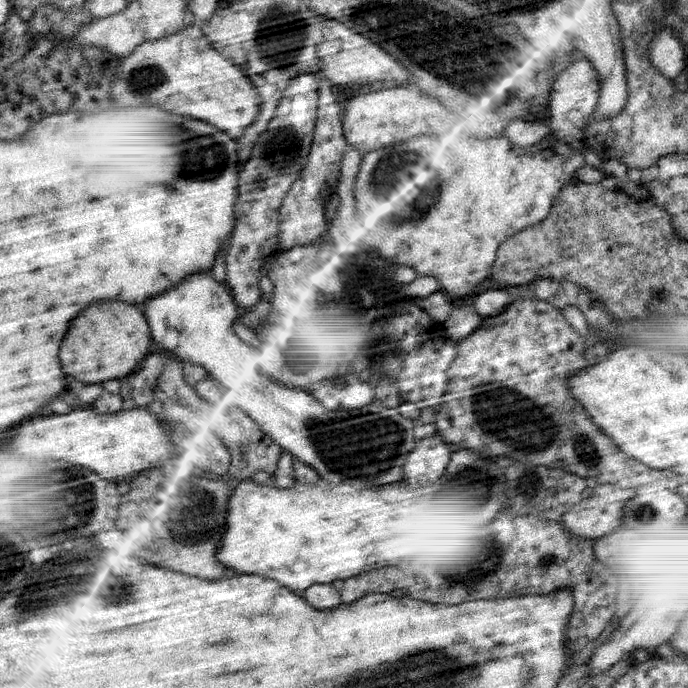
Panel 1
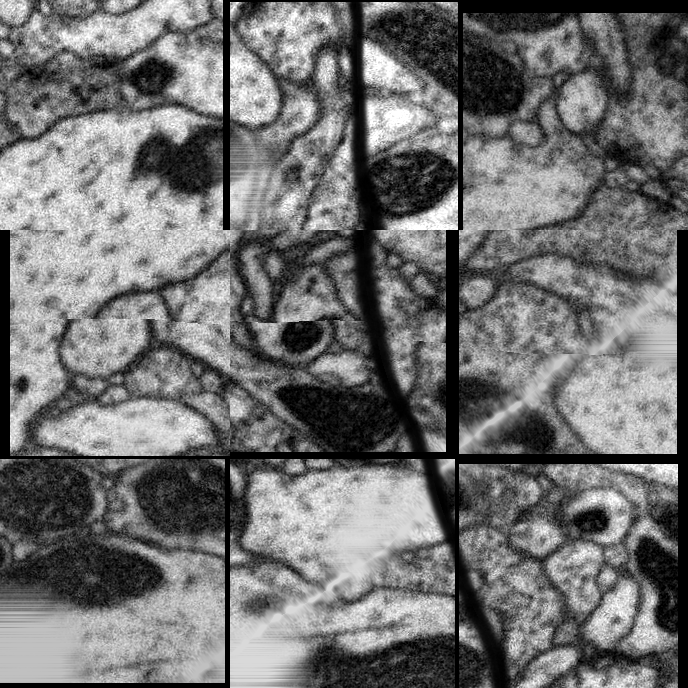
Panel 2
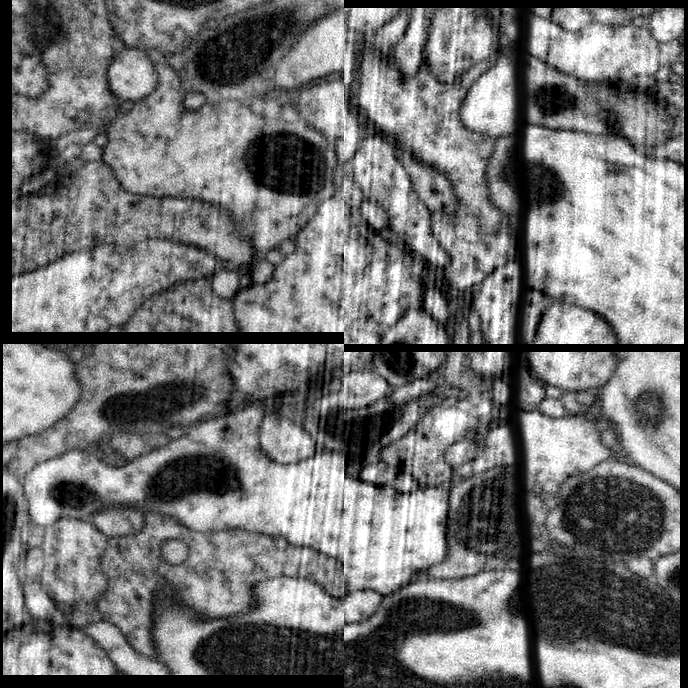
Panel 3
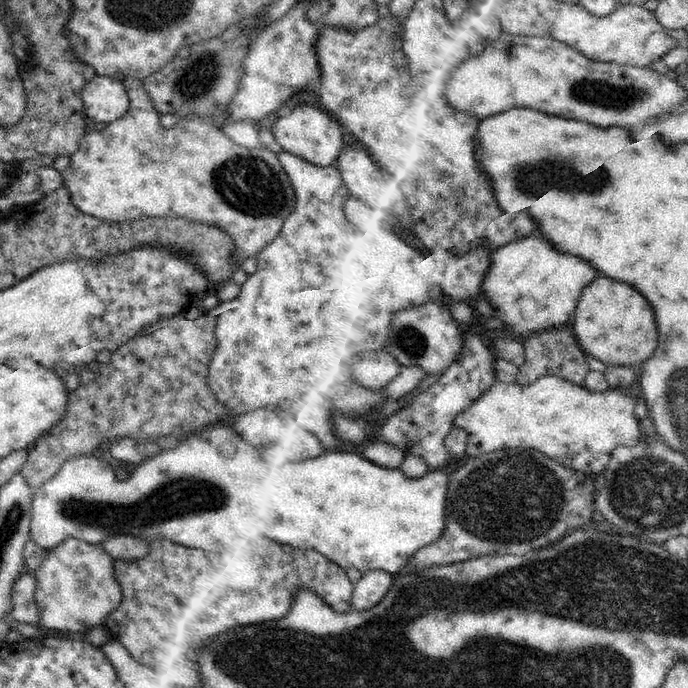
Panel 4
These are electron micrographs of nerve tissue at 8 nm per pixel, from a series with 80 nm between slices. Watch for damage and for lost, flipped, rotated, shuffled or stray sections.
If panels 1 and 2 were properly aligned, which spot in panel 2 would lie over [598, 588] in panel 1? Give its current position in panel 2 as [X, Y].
[554, 596]

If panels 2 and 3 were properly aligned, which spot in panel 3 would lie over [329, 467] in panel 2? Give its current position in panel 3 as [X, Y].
[369, 482]

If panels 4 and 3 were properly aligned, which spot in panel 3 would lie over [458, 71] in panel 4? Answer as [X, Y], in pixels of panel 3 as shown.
[483, 82]

